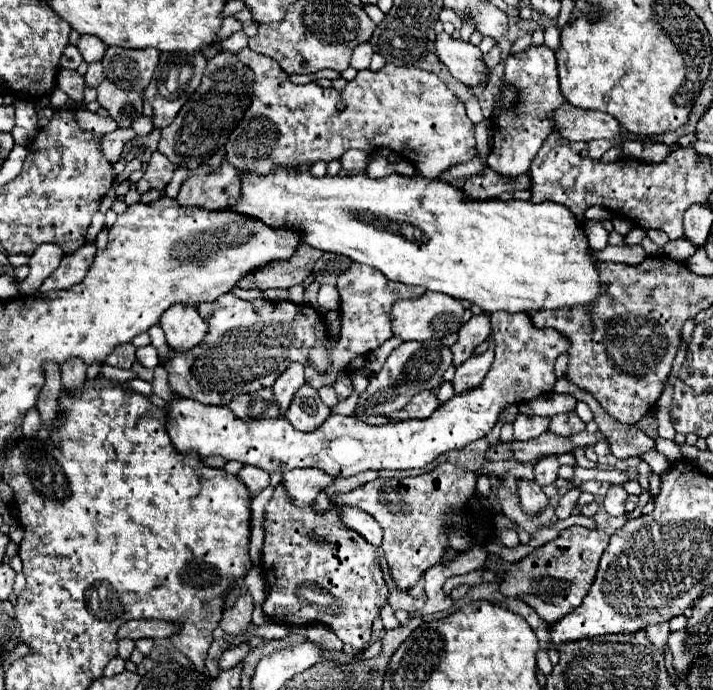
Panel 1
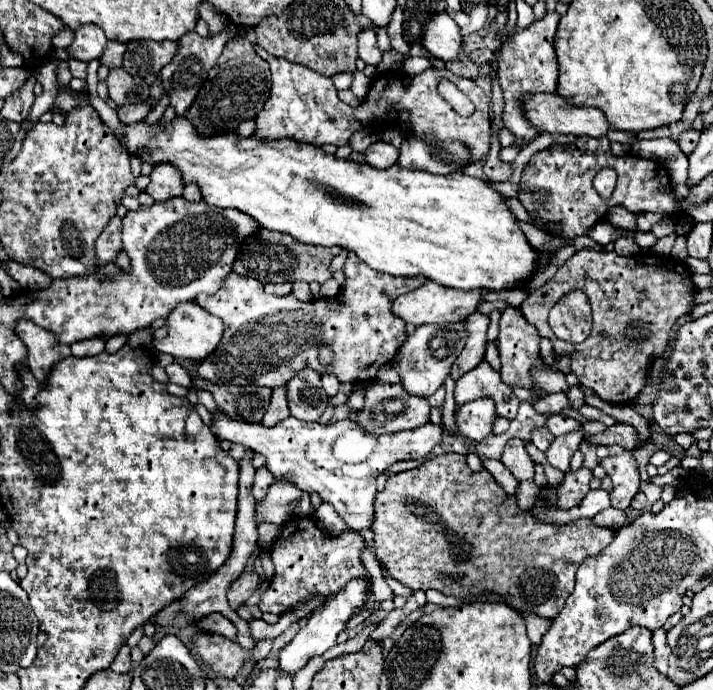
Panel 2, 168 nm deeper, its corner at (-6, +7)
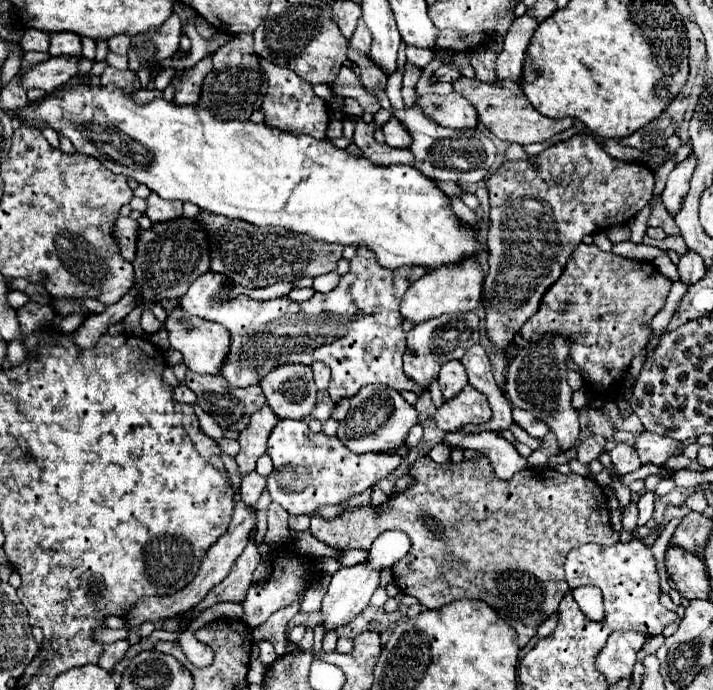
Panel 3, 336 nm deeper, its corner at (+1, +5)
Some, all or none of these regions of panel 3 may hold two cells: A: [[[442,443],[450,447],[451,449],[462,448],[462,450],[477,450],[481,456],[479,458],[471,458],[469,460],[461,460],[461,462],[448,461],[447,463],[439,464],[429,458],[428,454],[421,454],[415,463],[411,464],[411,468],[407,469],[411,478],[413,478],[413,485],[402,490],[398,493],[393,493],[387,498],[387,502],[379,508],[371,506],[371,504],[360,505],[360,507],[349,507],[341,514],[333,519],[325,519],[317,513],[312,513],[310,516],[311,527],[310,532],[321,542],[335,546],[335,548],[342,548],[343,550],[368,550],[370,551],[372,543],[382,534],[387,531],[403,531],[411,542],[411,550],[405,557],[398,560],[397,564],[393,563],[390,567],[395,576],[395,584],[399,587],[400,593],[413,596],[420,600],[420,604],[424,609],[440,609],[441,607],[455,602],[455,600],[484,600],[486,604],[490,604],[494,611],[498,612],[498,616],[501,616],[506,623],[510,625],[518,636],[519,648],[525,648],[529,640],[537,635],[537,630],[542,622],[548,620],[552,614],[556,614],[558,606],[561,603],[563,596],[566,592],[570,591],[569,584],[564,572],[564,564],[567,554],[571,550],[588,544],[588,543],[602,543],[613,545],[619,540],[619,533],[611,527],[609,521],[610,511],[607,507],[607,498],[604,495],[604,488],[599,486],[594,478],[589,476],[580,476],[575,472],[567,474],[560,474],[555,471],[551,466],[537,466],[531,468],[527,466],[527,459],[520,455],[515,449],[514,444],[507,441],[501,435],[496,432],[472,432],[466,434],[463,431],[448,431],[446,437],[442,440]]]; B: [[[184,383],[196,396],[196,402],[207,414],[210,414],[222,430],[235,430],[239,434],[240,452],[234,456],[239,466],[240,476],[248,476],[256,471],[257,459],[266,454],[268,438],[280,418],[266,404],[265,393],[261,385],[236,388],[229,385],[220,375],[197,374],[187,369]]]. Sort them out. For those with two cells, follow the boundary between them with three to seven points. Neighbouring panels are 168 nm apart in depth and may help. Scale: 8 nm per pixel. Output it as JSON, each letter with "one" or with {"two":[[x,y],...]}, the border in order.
{"A":{"two":[[481,455],[488,459],[494,473],[500,479],[508,480],[527,467]]},"B":{"two":[[265,404],[250,416],[246,426],[239,432]]}}

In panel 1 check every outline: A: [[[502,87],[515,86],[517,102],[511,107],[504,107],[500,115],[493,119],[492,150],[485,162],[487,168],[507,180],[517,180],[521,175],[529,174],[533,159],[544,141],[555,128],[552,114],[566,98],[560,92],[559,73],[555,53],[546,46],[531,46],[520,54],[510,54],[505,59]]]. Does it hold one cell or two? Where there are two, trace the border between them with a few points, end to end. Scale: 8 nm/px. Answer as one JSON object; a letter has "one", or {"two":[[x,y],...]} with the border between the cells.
{"A":"one"}

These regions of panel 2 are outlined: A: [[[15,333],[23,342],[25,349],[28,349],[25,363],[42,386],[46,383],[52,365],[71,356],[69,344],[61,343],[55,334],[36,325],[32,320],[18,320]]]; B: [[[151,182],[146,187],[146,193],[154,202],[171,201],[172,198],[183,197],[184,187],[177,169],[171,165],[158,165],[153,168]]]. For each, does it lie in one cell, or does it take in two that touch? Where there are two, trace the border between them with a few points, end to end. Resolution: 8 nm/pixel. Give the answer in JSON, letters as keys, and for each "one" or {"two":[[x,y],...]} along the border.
{"A":"one","B":"one"}

